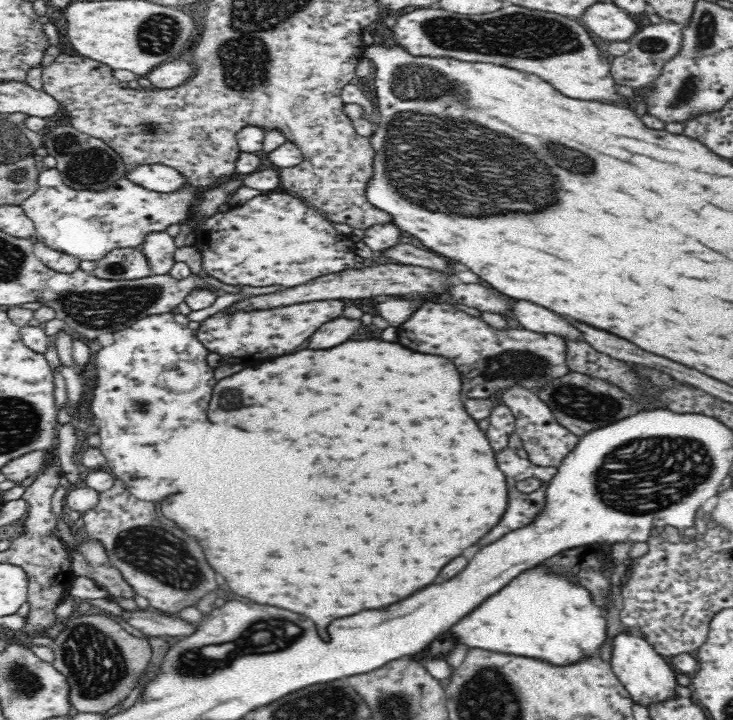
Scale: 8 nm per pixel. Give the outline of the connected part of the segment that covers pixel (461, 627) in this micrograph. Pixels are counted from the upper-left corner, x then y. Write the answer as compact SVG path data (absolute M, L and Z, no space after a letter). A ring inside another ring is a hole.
M536 565L513 578L502 590L489 595L448 631L457 642L469 648L536 658L564 666L577 663L584 657L599 656L598 649L606 640L606 619L582 583L574 583L568 575L558 575L544 565Z

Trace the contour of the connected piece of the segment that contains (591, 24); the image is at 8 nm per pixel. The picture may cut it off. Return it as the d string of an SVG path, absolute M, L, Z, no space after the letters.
M598 1L589 6L582 15L582 22L590 32L609 42L628 41L639 31L632 15L618 5L608 2Z

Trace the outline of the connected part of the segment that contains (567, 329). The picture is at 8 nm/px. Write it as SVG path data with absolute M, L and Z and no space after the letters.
M516 302L514 304L516 320L523 328L539 333L552 333L569 340L582 339L582 332L576 330L566 318L560 318L558 314L552 314L546 308L540 308L530 302Z

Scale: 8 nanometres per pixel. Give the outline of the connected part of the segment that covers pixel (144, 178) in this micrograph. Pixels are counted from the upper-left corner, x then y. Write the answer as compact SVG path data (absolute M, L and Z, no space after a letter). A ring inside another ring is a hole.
M137 165L125 172L125 178L159 193L171 193L190 183L175 168L164 165Z

